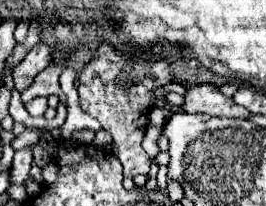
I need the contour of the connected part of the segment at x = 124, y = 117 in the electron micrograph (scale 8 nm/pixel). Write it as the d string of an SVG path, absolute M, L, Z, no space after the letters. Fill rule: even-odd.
M106 41L100 43L90 63L80 73L80 107L88 115L100 121L102 129L114 137L116 155L124 165L124 177L148 175L150 157L142 149L144 129L148 127L148 109L158 101L152 91L172 81L166 59L132 59L132 55L120 55Z

